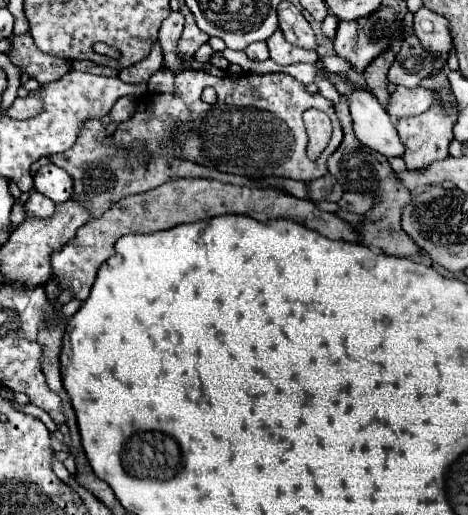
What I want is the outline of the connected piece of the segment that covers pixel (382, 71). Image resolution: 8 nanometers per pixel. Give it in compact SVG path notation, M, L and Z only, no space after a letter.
M386 51L386 53L378 55L370 63L370 67L366 67L366 71L364 71L366 85L376 95L376 99L382 103L382 107L388 107L388 101L390 101L390 91L388 91L388 67L390 67L390 63L394 63L394 53Z

